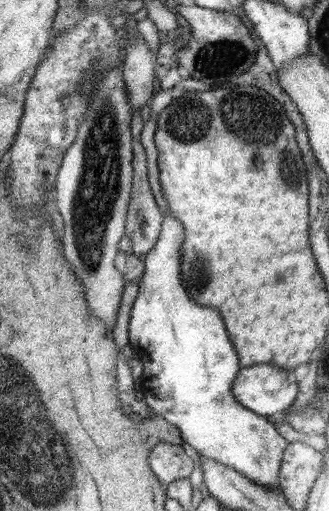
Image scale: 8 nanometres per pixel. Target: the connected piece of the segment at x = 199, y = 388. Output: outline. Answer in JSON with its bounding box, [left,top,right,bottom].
[128,210,289,490]

